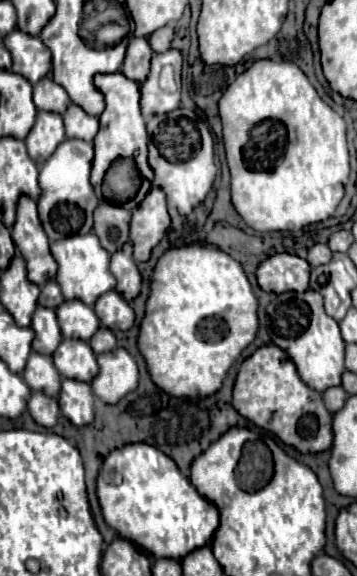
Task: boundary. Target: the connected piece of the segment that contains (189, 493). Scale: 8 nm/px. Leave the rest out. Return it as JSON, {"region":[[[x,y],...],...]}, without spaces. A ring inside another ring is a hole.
{"region":[[[127,444],[119,450],[113,450],[103,460],[103,468],[97,478],[97,496],[105,522],[113,530],[117,530],[121,538],[131,540],[135,546],[139,546],[153,558],[179,560],[187,556],[187,552],[193,552],[195,548],[203,548],[203,544],[209,544],[213,540],[215,530],[219,528],[217,506],[195,490],[195,486],[181,474],[173,458],[149,444]]]}

